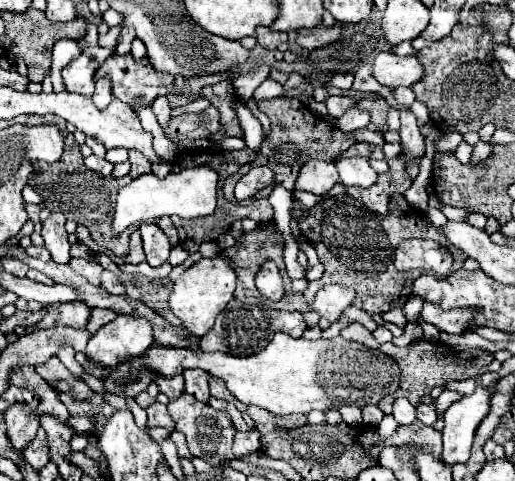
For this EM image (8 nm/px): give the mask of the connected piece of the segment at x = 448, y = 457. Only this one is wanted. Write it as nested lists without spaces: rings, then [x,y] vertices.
[[[479,373],[475,377],[475,393],[463,395],[443,415],[445,427],[443,427],[441,459],[447,465],[465,463],[469,459],[475,431],[489,413],[489,405],[491,405],[489,401],[495,393],[495,383],[491,383],[489,387],[483,387],[481,377],[483,377],[483,373]]]

